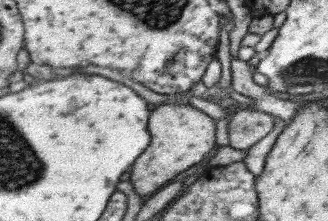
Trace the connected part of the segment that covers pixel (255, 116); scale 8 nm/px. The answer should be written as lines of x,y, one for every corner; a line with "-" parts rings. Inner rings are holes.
240,110
228,121
226,128
228,146
246,150
271,133
274,126
272,116
257,110

